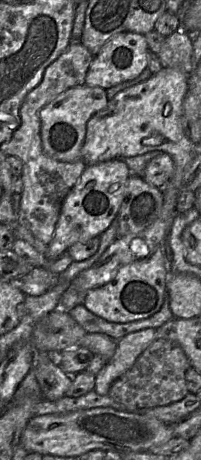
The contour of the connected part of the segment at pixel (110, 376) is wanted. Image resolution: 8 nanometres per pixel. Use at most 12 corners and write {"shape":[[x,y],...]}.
{"shape":[[146,328],[117,340],[114,355],[95,375],[94,391],[107,395],[156,339]]}

